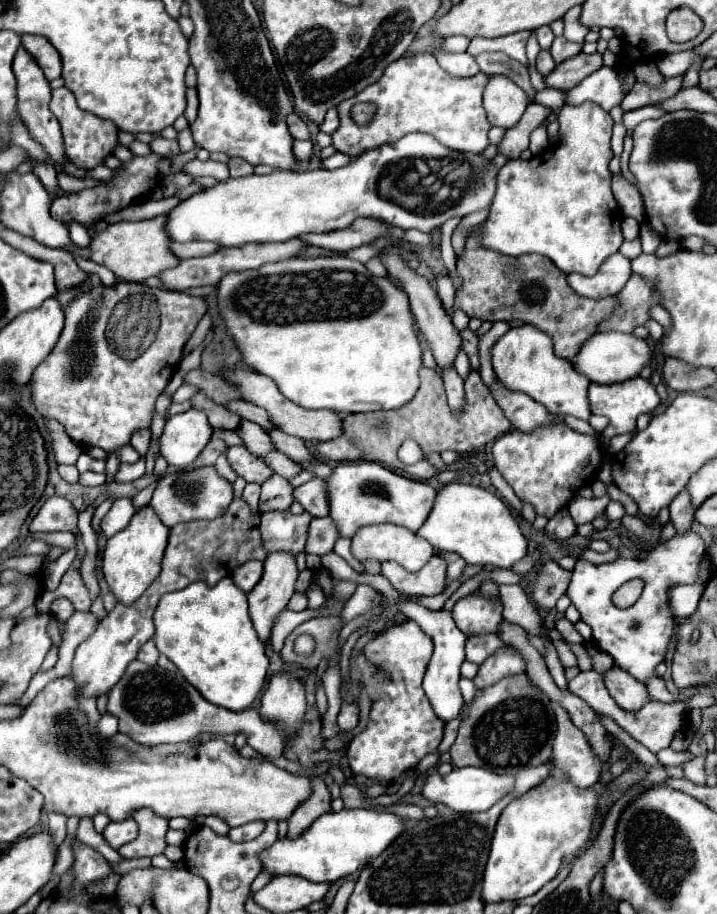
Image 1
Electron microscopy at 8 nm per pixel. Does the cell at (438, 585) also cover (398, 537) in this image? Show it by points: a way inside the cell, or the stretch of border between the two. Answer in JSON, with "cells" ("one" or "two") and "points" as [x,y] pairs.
{"cells":"two","points":[[380,562],[393,561],[406,569],[406,571],[416,572],[422,569],[436,553]]}

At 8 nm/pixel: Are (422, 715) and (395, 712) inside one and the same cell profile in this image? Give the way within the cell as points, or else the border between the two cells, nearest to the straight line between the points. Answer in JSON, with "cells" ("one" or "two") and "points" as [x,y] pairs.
{"cells":"one","points":[[411,722]]}

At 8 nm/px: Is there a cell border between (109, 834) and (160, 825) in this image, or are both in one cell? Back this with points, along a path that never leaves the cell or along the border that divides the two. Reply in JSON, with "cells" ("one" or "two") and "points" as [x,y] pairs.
{"cells":"two","points":[[118,850],[120,847],[135,841],[139,835],[139,825],[133,818]]}

